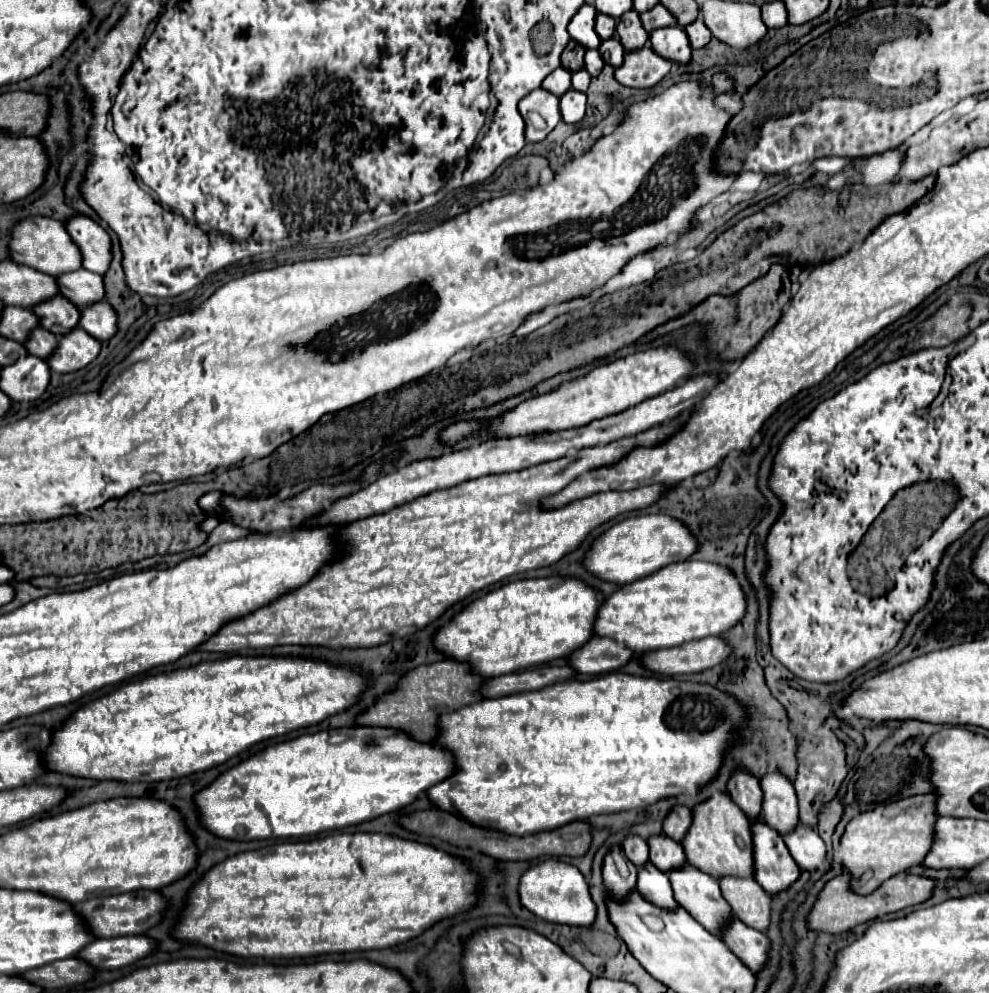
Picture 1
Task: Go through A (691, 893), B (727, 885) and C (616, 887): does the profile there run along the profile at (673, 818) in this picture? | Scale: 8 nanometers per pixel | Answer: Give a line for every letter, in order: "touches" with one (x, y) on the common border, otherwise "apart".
A: apart
B: apart
C: apart

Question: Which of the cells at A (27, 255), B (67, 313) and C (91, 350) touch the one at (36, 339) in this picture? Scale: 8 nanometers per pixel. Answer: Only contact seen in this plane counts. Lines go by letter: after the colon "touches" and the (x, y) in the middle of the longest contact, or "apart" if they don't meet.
A: apart
B: touches (48, 330)
C: touches (54, 349)

